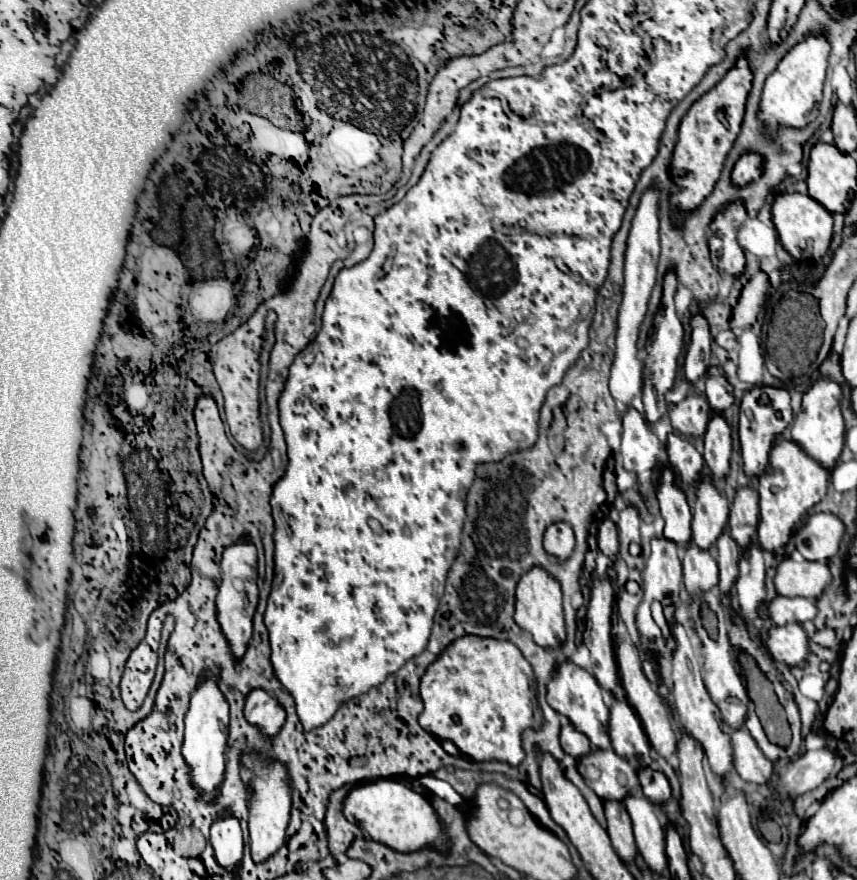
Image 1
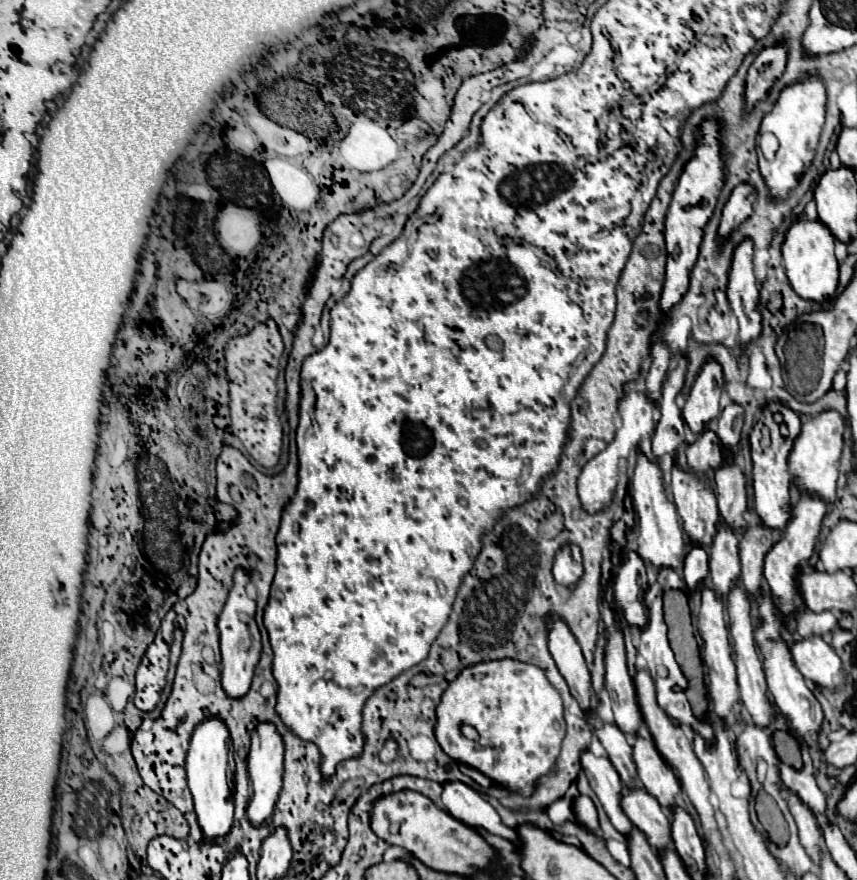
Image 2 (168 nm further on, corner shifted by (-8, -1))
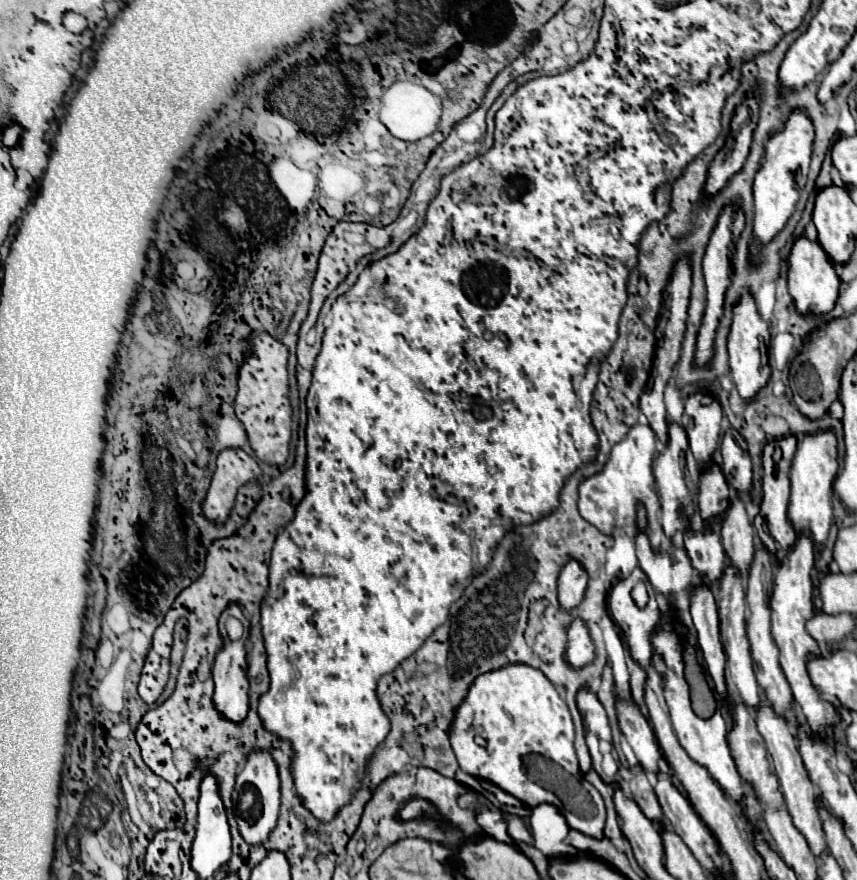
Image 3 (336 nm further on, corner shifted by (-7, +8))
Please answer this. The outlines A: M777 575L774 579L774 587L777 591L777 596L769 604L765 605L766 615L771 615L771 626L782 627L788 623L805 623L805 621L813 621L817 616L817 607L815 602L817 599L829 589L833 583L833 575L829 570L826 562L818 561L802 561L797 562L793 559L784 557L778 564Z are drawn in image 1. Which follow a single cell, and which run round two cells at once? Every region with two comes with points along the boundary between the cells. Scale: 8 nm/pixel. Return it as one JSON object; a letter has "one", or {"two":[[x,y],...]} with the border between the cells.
{"A":{"two":[[777,594],[803,596],[815,600]]}}

